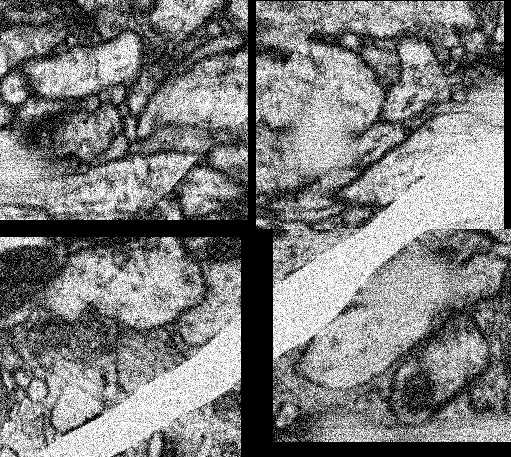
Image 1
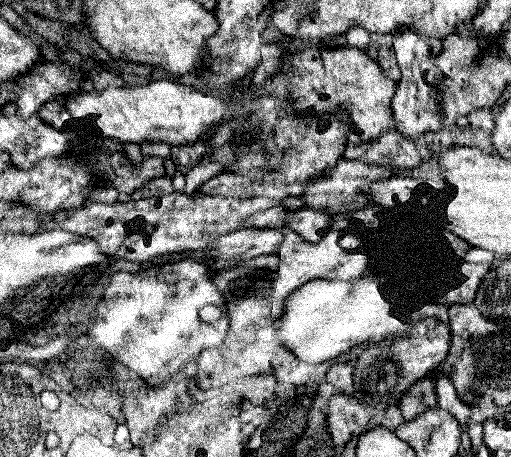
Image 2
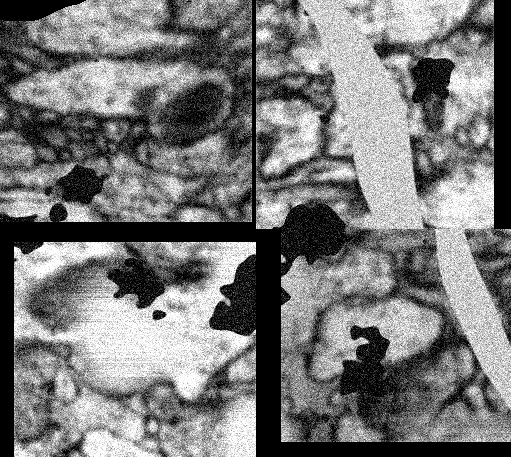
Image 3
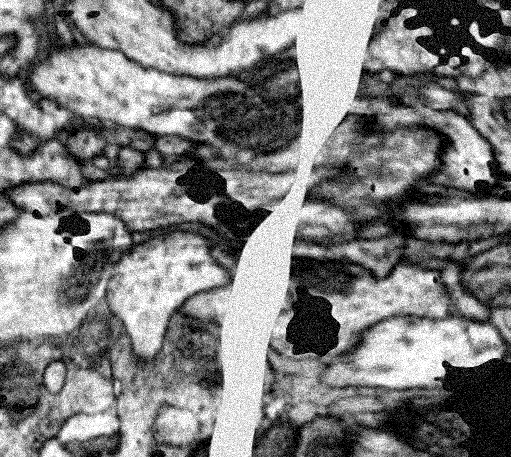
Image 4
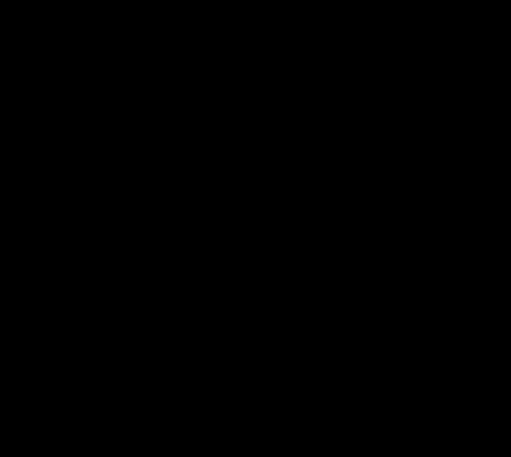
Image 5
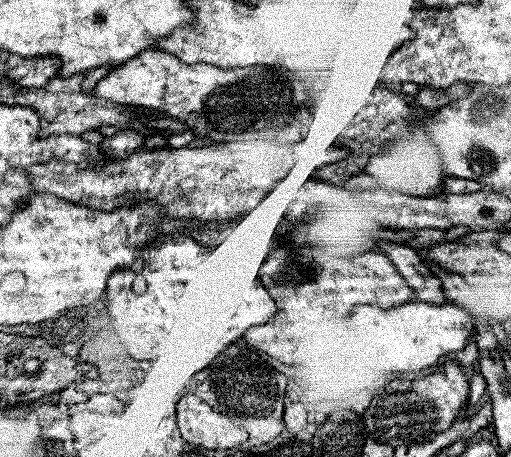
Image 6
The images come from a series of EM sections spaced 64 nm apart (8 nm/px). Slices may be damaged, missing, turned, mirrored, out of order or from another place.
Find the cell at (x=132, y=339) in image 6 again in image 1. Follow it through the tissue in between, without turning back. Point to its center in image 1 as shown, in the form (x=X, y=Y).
(x=134, y=274)

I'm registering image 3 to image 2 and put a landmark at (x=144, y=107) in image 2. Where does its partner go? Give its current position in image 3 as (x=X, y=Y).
(x=69, y=84)

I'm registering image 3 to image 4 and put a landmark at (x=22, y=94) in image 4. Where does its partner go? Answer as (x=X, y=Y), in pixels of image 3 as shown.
(x=10, y=105)

